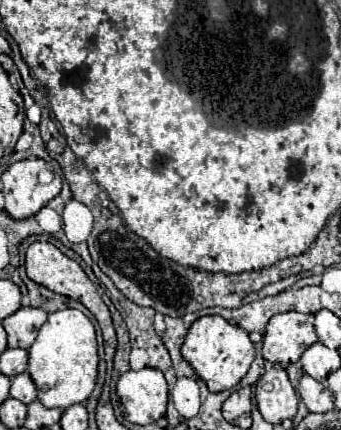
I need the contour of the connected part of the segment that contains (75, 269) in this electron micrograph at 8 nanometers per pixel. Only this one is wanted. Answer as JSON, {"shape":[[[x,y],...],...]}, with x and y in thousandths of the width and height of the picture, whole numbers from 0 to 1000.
{"shape":[[[100,563],[100,567],[88,567],[88,577],[76,586],[76,637],[82,637],[88,651],[100,651],[100,656],[170,679],[170,684],[188,684],[188,688],[199,688],[211,698],[235,698],[276,730],[276,740],[287,744],[305,791],[340,791],[340,772],[334,772],[334,758],[328,758],[317,712],[293,693],[293,684],[282,674],[282,660],[252,642],[252,633],[240,628],[240,619],[229,609],[217,609],[211,600],[182,591],[158,567],[147,567],[147,563]]]}

